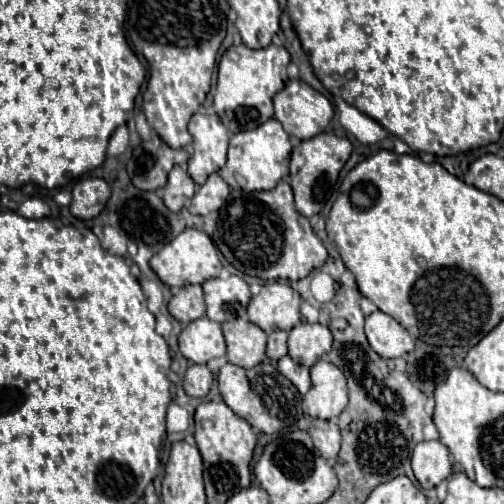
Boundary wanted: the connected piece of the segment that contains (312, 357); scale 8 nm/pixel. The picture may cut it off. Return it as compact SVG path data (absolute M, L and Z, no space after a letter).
M301 322L293 330L289 330L289 356L311 368L323 354L331 350L333 336L327 326Z

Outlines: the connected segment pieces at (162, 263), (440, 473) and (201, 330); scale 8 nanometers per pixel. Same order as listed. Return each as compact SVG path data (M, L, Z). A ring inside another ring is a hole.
M189 228L185 232L181 232L175 240L171 240L169 244L165 244L165 248L161 252L157 252L151 260L149 260L153 272L161 278L163 284L167 284L169 288L181 288L181 286L189 286L189 284L203 284L209 278L217 278L221 276L223 264L219 260L217 248L213 246L211 238L195 228Z
M439 440L431 442L419 442L411 456L413 472L419 484L429 490L441 484L451 476L451 460L449 450Z
M207 316L193 320L179 334L179 350L187 360L195 364L207 364L211 358L225 356L225 338L221 324L209 320Z

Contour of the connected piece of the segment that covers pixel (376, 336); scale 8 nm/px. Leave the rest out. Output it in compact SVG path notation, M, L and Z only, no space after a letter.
M381 310L365 318L365 335L381 358L401 358L415 348L415 338L395 318Z

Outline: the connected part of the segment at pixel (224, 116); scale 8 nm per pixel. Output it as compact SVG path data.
M239 44L231 46L223 54L217 70L217 92L213 108L231 134L243 132L247 128L257 128L259 124L263 124L263 120L273 118L273 96L289 80L287 78L289 62L291 62L289 52L275 44L254 50L247 48L245 44Z

